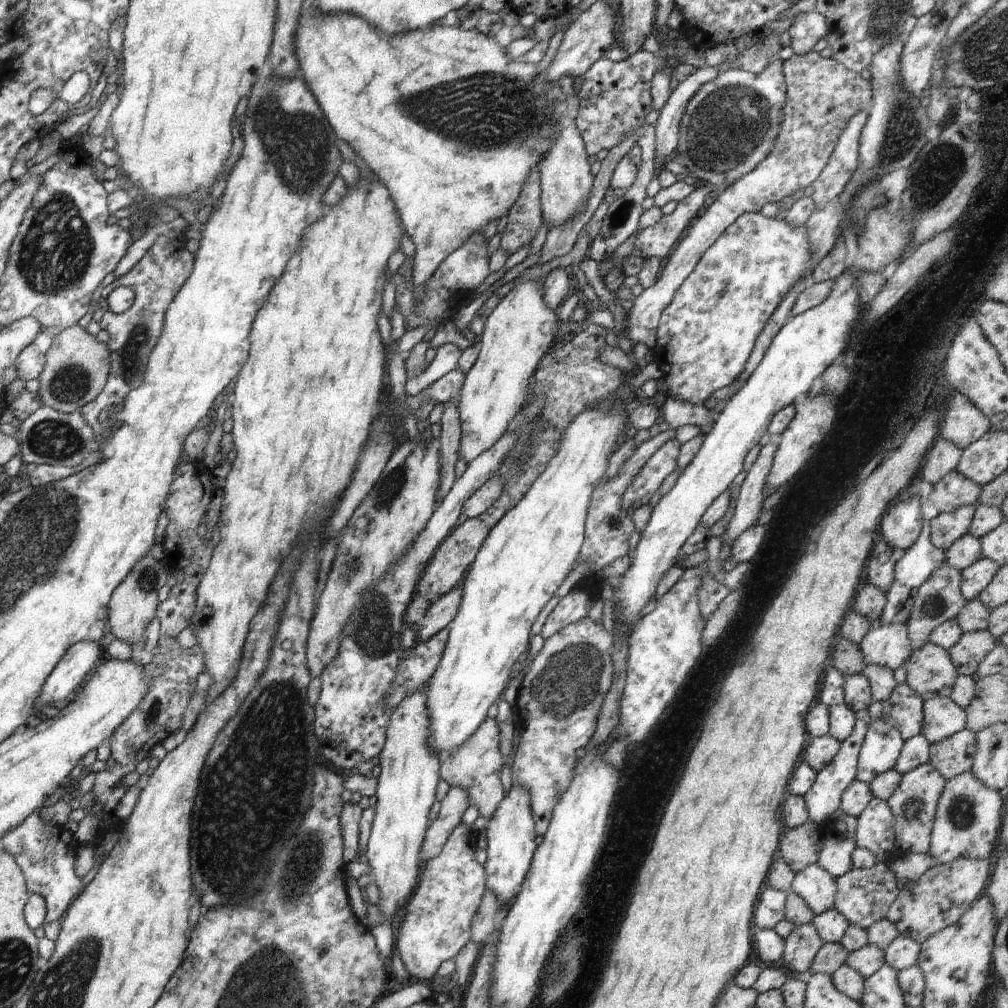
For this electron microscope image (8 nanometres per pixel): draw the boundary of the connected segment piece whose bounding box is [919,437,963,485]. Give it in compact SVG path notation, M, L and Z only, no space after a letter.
M938 437L925 454L919 478L933 485L940 482L949 472L956 470L962 451L953 442Z

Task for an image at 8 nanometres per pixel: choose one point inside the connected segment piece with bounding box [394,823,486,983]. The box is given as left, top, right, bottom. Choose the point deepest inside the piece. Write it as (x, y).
(450, 887)

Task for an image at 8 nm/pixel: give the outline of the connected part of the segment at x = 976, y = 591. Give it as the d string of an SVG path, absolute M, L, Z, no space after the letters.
M982 557L972 566L961 571L961 593L965 601L978 599L978 595L992 582L1000 565L993 560Z

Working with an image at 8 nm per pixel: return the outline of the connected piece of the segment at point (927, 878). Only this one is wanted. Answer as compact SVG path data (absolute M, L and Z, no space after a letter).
M957 858L948 864L930 867L920 878L912 881L909 890L899 890L888 909L886 919L894 924L900 936L922 944L929 936L960 920L973 902L982 894L990 876L990 861Z

